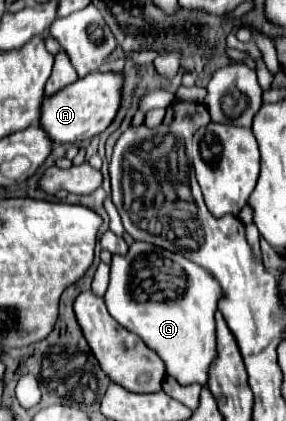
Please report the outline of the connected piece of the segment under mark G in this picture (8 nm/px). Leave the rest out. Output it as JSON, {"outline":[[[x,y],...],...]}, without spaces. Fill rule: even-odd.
{"outline":[[[134,242],[130,246],[130,252],[126,256],[114,256],[112,268],[110,268],[110,288],[104,294],[106,306],[110,316],[122,324],[126,330],[140,336],[166,364],[166,370],[172,378],[178,380],[178,384],[200,384],[208,386],[208,372],[210,366],[216,360],[216,320],[214,314],[218,310],[218,300],[222,298],[222,290],[218,288],[218,282],[214,276],[210,276],[204,268],[198,268],[198,264],[192,264],[184,256],[154,248],[146,242]],[[142,254],[158,254],[162,258],[170,258],[172,262],[180,264],[186,272],[186,288],[184,292],[170,302],[136,302],[130,284],[132,284],[132,264]]]}

